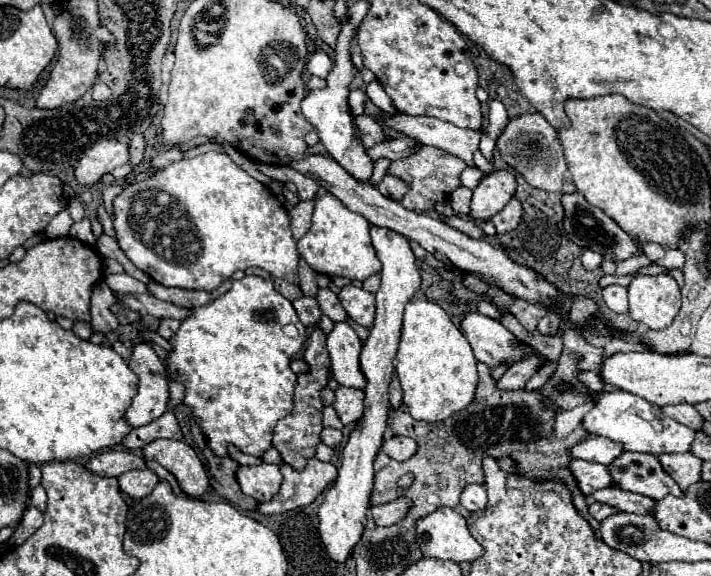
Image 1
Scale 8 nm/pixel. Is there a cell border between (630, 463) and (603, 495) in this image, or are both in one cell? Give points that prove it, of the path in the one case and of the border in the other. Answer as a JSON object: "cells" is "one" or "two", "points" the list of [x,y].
{"cells":"two","points":[[613,486],[620,487],[621,489],[623,489],[623,491],[630,491],[631,493],[645,495],[645,497],[650,497],[652,500],[654,500]]}

